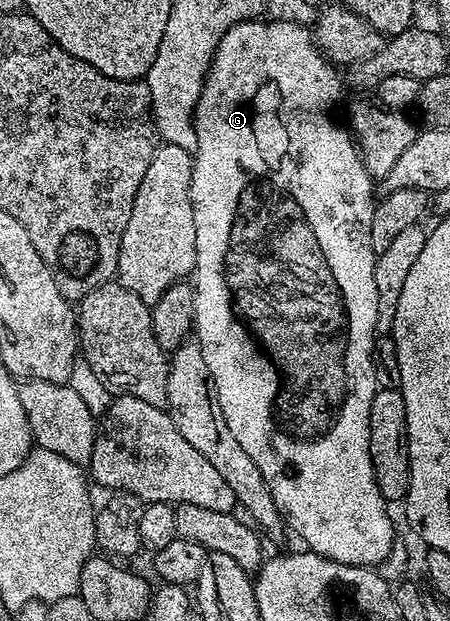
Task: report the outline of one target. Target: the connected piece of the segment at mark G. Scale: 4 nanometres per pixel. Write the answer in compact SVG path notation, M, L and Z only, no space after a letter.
M251 19L251 20L249 20L249 21L241 21L241 22L240 22L240 23L236 23L236 24L235 24L235 25L233 25L233 26L232 26L232 27L231 27L231 28L230 28L230 29L229 29L229 30L228 30L228 32L226 32L226 33L225 33L225 34L224 34L224 36L222 36L222 38L221 38L221 39L220 39L220 40L218 40L218 46L217 46L217 47L216 47L216 51L215 51L215 52L214 52L214 58L213 58L213 59L212 59L212 63L211 63L211 64L210 64L210 71L209 71L209 73L207 73L207 74L206 74L206 82L205 82L205 83L204 83L204 87L203 87L203 88L202 88L202 90L201 90L201 91L200 91L200 99L199 99L199 100L198 100L198 102L197 102L197 103L196 103L196 107L195 107L195 108L194 108L194 130L195 130L195 131L196 131L196 135L197 135L197 136L198 136L198 147L197 147L197 149L195 149L195 150L193 150L193 153L192 153L192 156L193 156L193 158L194 158L194 170L193 170L193 171L192 171L192 183L191 183L191 184L190 184L190 198L191 198L191 199L192 199L192 203L193 203L193 204L194 204L194 218L195 218L195 219L196 219L196 263L195 263L195 264L194 264L194 272L193 272L193 274L192 274L192 284L193 284L193 287L194 287L194 327L193 327L193 332L194 332L194 333L195 333L195 334L196 334L196 340L197 340L197 342L198 342L198 346L200 346L200 347L201 347L201 349L202 349L202 350L203 350L203 351L204 351L204 359L205 359L205 360L206 360L206 361L207 361L207 363L208 363L208 371L212 371L212 379L213 379L213 380L214 380L214 382L215 382L215 383L216 383L216 395L217 395L217 396L218 396L218 398L219 398L219 399L220 399L220 411L224 411L224 423L228 423L228 431L232 431L232 436L233 436L233 437L235 437L235 439L236 439L236 443L240 443L240 447L244 447L244 452L245 452L245 453L247 453L247 454L248 454L248 459L252 459L252 463L256 463L256 467L260 467L260 475L264 475L264 483L268 483L268 491L272 491L272 499L273 499L273 500L274 500L274 502L275 502L275 503L276 503L276 507L277 507L277 508L278 508L278 509L279 509L279 510L280 510L280 512L281 512L281 513L282 513L282 515L283 515L283 518L284 518L284 521L285 521L285 524L286 524L286 525L287 525L287 526L288 526L288 529L289 529L289 532L290 532L290 529L291 529L291 531L292 531L292 532L294 532L294 533L295 533L295 535L296 535L296 536L298 536L298 537L299 537L299 539L300 539L300 540L302 540L302 541L303 541L303 543L304 543L304 544L302 544L302 545L303 545L303 546L305 546L305 548L306 548L306 549L307 549L307 550L309 550L309 551L311 551L311 552L312 552L312 553L318 553L318 554L319 554L319 555L321 555L321 556L324 556L324 557L326 557L326 558L328 558L328 559L329 559L329 560L334 560L334 561L335 561L335 562L336 562L336 563L342 563L342 564L348 564L348 565L359 565L359 566L369 566L369 567L378 567L378 566L380 566L380 565L381 565L381 564L382 564L382 561L383 561L383 560L384 560L384 559L385 559L385 557L386 557L386 556L388 556L388 555L389 555L389 551L390 551L390 548L391 548L391 546L392 546L392 545L393 545L393 543L394 543L394 541L395 541L395 540L396 540L396 534L394 534L394 525L393 525L393 523L392 523L392 522L390 522L390 513L389 513L389 511L388 511L388 510L386 510L386 508L388 508L388 502L387 502L387 501L386 501L386 500L385 500L385 498L383 498L383 497L382 497L382 495L381 495L381 493L380 493L380 489L379 489L379 487L377 487L377 483L376 483L376 479L375 479L375 478L374 478L374 469L373 469L373 463L372 463L372 459L371 459L371 458L370 458L370 457L369 457L369 409L370 409L370 408L371 408L371 407L372 407L372 399L373 399L373 397L374 397L374 393L375 393L375 392L377 392L377 391L378 391L378 390L379 390L379 387L378 387L378 384L377 384L377 383L376 383L376 375L375 375L375 374L374 374L374 338L375 338L375 336L376 336L376 315L377 315L377 314L378 314L378 300L377 300L377 299L376 299L376 275L375 275L375 274L374 274L374 258L375 258L375 256L376 256L376 254L375 254L375 252L374 252L374 249L373 249L373 247L372 247L372 246L370 246L370 244L371 244L371 243L372 243L372 215L373 215L373 214L374 214L374 207L375 207L375 204L376 204L376 196L375 196L375 197L374 197L374 185L375 185L375 182L374 182L374 181L373 181L373 180L372 180L372 178L371 178L371 176L370 176L370 173L369 173L369 172L368 172L368 170L367 170L367 169L366 169L366 168L365 168L365 167L364 167L364 163L363 163L363 162L362 162L362 154L361 154L361 153L359 153L359 151L358 151L358 146L357 146L357 145L355 145L355 144L354 144L354 138L353 138L353 136L352 136L352 134L351 134L351 132L350 132L350 130L349 130L349 128L347 128L347 126L346 126L346 125L345 125L345 124L342 124L342 125L337 125L337 123L336 123L336 122L334 122L334 121L333 121L333 119L332 119L332 118L330 118L330 113L329 113L329 109L330 109L330 108L332 108L332 107L333 107L333 105L334 105L334 104L336 104L336 103L337 103L337 101L338 101L338 100L340 100L340 99L341 99L341 97L342 97L342 81L343 81L343 85L344 85L344 77L343 77L343 74L342 74L342 77L341 77L341 75L340 75L340 74L338 74L338 73L341 73L341 72L339 72L339 70L338 70L338 69L337 69L337 68L336 68L336 66L335 66L335 64L334 64L334 62L332 62L332 61L330 61L330 60L329 60L329 59L328 59L328 58L327 58L327 57L324 57L324 56L322 56L322 52L321 52L321 51L319 51L319 49L318 49L318 46L317 46L317 45L315 45L315 44L314 44L314 42L313 42L313 40L312 40L312 33L311 33L311 30L310 30L310 29L309 29L309 28L307 28L307 26L306 26L306 29L305 29L305 27L304 27L304 26L302 26L302 25L297 25L297 23L296 23L296 22L294 22L294 21L262 21L262 20L263 20L263 19Z

